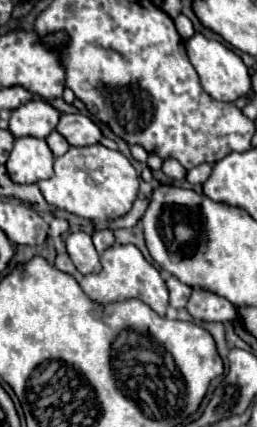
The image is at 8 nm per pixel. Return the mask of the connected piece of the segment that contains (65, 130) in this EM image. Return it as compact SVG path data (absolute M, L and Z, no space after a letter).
M74 113L74 115L62 115L56 131L72 145L72 147L88 147L102 139L102 133L94 121L88 117Z

